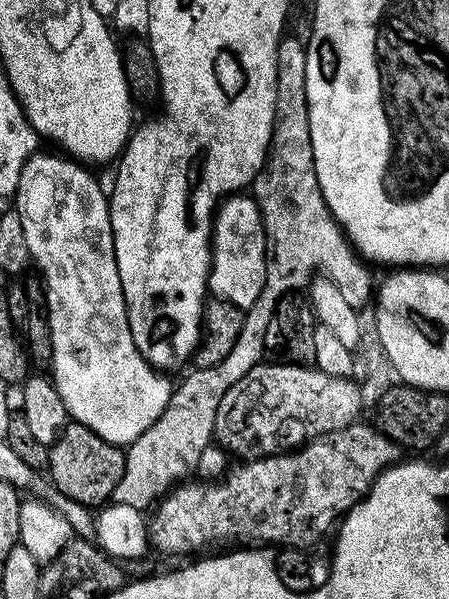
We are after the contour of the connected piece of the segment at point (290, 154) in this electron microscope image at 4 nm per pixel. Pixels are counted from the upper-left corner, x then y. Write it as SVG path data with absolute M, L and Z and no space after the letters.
M283 35L278 43L276 54L276 114L274 115L274 133L270 139L270 155L266 157L266 166L259 172L252 185L252 195L258 201L258 209L262 215L262 225L266 231L266 277L264 278L264 290L260 290L260 298L251 308L245 309L242 329L236 338L235 346L229 351L228 356L218 365L210 369L194 368L191 376L182 385L175 387L170 394L168 406L125 449L126 461L124 462L124 474L116 486L112 500L115 504L132 506L139 510L149 509L157 505L158 501L170 491L171 488L189 481L190 476L198 468L206 447L214 440L214 427L216 426L216 410L220 406L220 398L248 374L257 364L263 363L262 352L267 351L266 331L268 322L278 311L278 301L284 296L297 293L299 290L309 289L316 274L321 274L344 294L344 302L355 310L362 310L366 303L372 300L372 289L376 280L370 277L369 263L364 262L363 257L354 251L354 245L340 225L334 220L334 215L328 210L328 206L322 197L320 182L316 178L316 166L312 154L312 138L310 137L310 123L308 122L308 102L306 101L306 71L308 70L308 58L306 57L306 45L300 39Z

